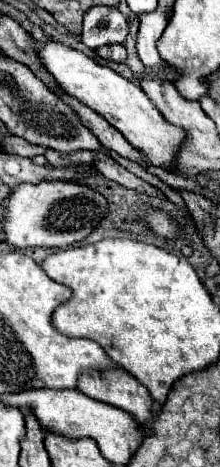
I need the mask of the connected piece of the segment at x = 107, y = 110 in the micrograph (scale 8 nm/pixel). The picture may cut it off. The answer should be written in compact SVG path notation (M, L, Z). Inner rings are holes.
M50 40L38 46L38 52L46 70L56 78L66 94L78 98L80 102L102 114L138 152L144 154L144 158L152 166L170 166L170 158L174 158L174 150L178 150L178 142L182 142L182 130L178 130L178 126L170 126L170 122L166 122L162 114L158 114L158 108L154 106L154 102L150 102L150 98L146 98L146 94L142 94L140 86L136 86L132 80L122 78L114 70L96 64L92 58L66 44Z

